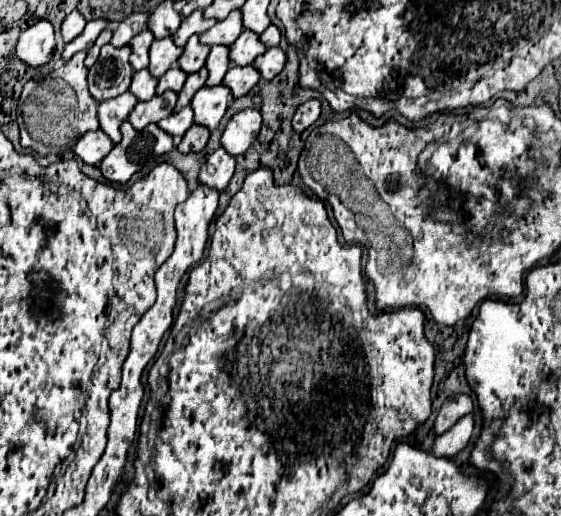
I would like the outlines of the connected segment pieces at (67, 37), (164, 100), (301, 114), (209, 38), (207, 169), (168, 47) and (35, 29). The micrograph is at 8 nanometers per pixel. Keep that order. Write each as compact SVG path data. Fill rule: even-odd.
M78 10L70 12L70 14L66 16L66 20L62 22L62 38L64 38L64 42L72 42L78 34L82 34L84 26L86 26L84 16L82 16Z
M166 90L166 94L154 96L150 102L138 102L136 108L130 112L128 120L136 130L144 130L152 122L160 122L162 118L170 116L176 106L178 94L172 90Z
M310 98L308 102L304 102L296 114L294 114L294 120L292 120L292 126L296 132L304 132L310 124L314 124L320 116L320 100L316 98Z
M232 10L228 14L228 18L224 18L222 22L216 22L210 30L206 30L204 34L200 34L200 42L202 44L224 44L230 46L234 44L234 40L238 38L238 34L244 30L242 26L242 10Z
M218 148L216 152L212 152L208 156L198 178L202 184L208 184L216 190L224 190L234 174L234 170L236 170L236 158L232 154L228 154L224 148Z
M172 38L154 40L152 48L150 48L150 66L148 66L148 70L156 78L160 78L168 68L172 68L178 62L180 56L182 56L182 48L178 48Z
M36 20L20 36L16 46L16 56L28 66L42 66L52 60L56 48L54 26L48 20Z

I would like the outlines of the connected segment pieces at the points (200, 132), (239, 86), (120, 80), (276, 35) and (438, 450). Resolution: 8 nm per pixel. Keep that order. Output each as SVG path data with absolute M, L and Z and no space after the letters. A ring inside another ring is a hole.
M194 124L182 138L182 142L178 144L178 150L182 154L188 154L188 152L202 152L208 144L208 138L210 138L210 130L206 126L198 126Z
M230 66L230 70L224 76L224 86L232 90L234 98L240 98L250 92L250 88L260 80L258 70L254 66Z
M106 44L98 56L98 62L88 72L90 94L102 102L128 90L134 68L130 66L130 46L114 48Z
M270 24L268 26L268 30L266 32L262 32L260 34L260 38L262 38L262 42L270 48L270 46L278 46L280 44L280 30L278 30L278 26L274 26L274 24Z
M474 414L462 416L450 430L436 438L432 452L436 456L456 456L468 442L474 432Z

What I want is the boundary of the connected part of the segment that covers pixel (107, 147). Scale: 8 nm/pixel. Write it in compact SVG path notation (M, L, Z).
M96 130L96 132L86 132L74 152L86 162L86 164L98 164L102 162L102 158L114 148L114 144L110 142L110 136L106 136L106 132L102 130Z

